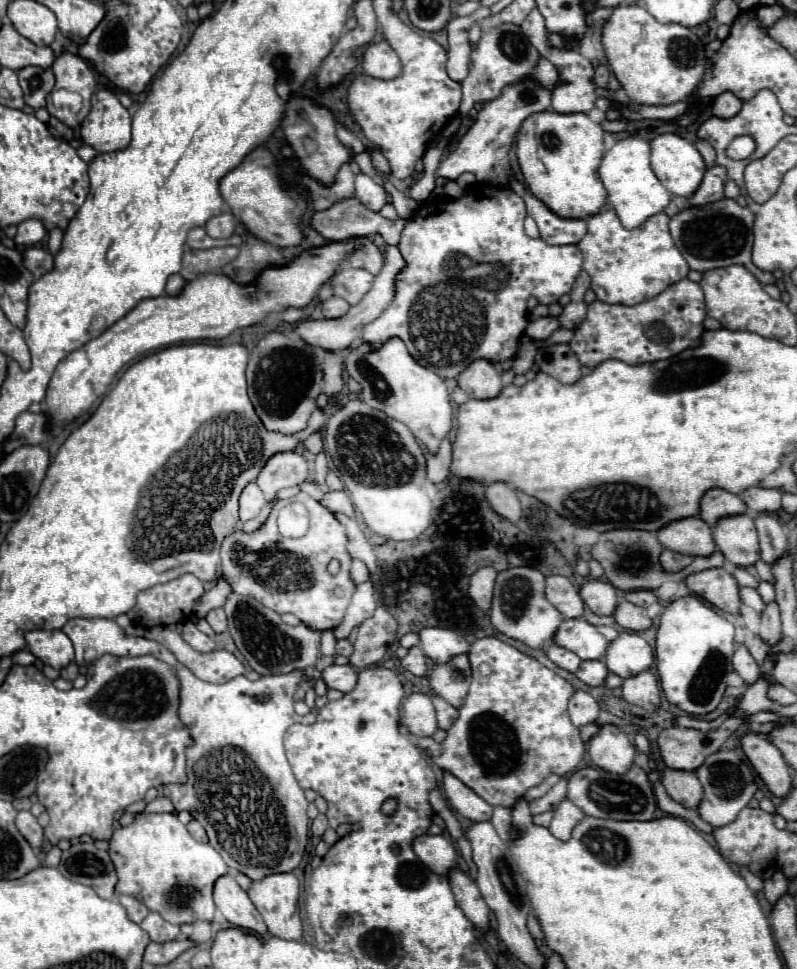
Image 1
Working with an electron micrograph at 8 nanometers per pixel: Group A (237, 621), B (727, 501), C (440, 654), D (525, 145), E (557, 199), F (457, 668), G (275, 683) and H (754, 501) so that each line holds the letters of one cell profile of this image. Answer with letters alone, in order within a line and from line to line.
A
B
C
D E
F
G
H

